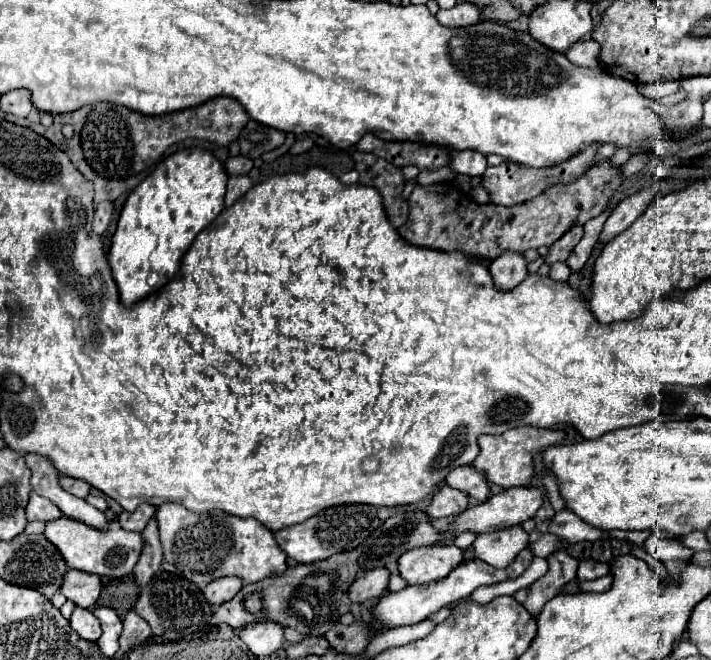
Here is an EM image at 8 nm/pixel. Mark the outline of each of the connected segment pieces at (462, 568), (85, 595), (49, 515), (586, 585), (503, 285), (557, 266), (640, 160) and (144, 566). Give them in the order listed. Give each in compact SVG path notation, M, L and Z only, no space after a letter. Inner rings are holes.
M524 549L516 561L512 565L508 565L506 569L494 569L490 565L486 565L484 561L478 561L478 559L472 559L472 561L464 561L460 563L448 577L444 577L442 581L432 581L430 585L410 585L410 587L404 587L402 591L398 593L388 593L384 595L382 599L378 599L378 603L374 605L374 609L370 611L372 619L382 627L382 629L392 629L392 627L402 627L402 625L412 625L412 623L418 623L418 621L424 621L430 613L436 613L438 609L450 605L450 603L456 603L456 601L462 601L466 597L470 597L470 593L476 589L476 587L482 587L482 585L496 585L500 581L506 581L506 579L514 579L518 577L520 573L524 573L524 569L530 565L532 561L532 553L528 549Z
M68 569L60 587L60 593L78 607L92 607L102 591L100 577L90 573L78 573L76 569Z
M30 493L30 501L26 505L26 517L28 521L52 521L52 519L60 519L62 511L52 501L46 501L44 497Z
M606 575L606 577L594 579L594 581L578 581L578 587L584 593L596 593L596 591L606 591L610 583L612 583L612 575Z
M502 253L490 263L488 269L494 279L494 285L498 285L500 291L514 289L514 285L522 283L522 279L526 279L528 275L526 261L520 253Z
M554 263L554 265L552 265L552 269L550 269L550 279L564 283L564 281L568 281L568 277L570 277L570 269L568 269L566 263Z
M641 153L640 155L633 155L630 159L621 166L621 173L623 177L627 178L639 172L648 162L650 158L649 153Z
M152 517L146 525L146 529L142 531L142 539L144 539L144 547L142 547L142 553L140 553L140 559L134 567L134 577L136 577L136 583L142 587L146 583L150 583L152 575L160 569L160 563L162 563L162 545L160 545L160 539L158 539L158 523L156 523L156 517Z

